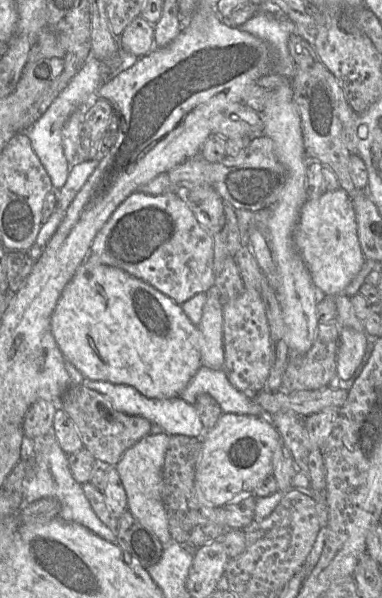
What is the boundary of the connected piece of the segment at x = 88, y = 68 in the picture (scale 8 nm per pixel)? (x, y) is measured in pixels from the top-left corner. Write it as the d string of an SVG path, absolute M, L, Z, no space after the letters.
M90 55L67 86L53 100L43 115L26 130L32 147L48 173L54 189L60 189L66 183L70 171L63 149L63 128L72 113L80 107L87 107L93 95L104 79L104 68L101 62Z

